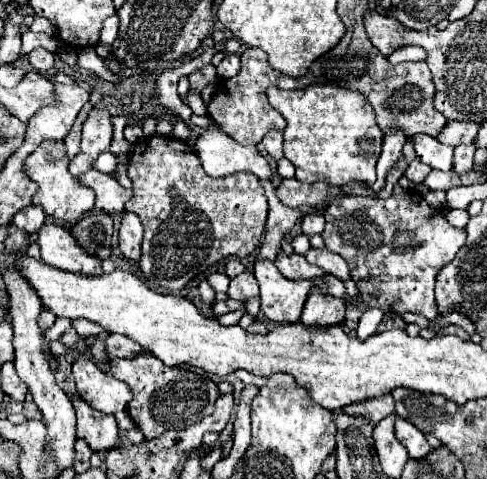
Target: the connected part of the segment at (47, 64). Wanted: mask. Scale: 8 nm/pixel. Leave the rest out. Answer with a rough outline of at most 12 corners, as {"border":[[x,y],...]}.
{"border":[[45,48],[27,54],[31,66],[41,74],[55,66],[55,54]]}

